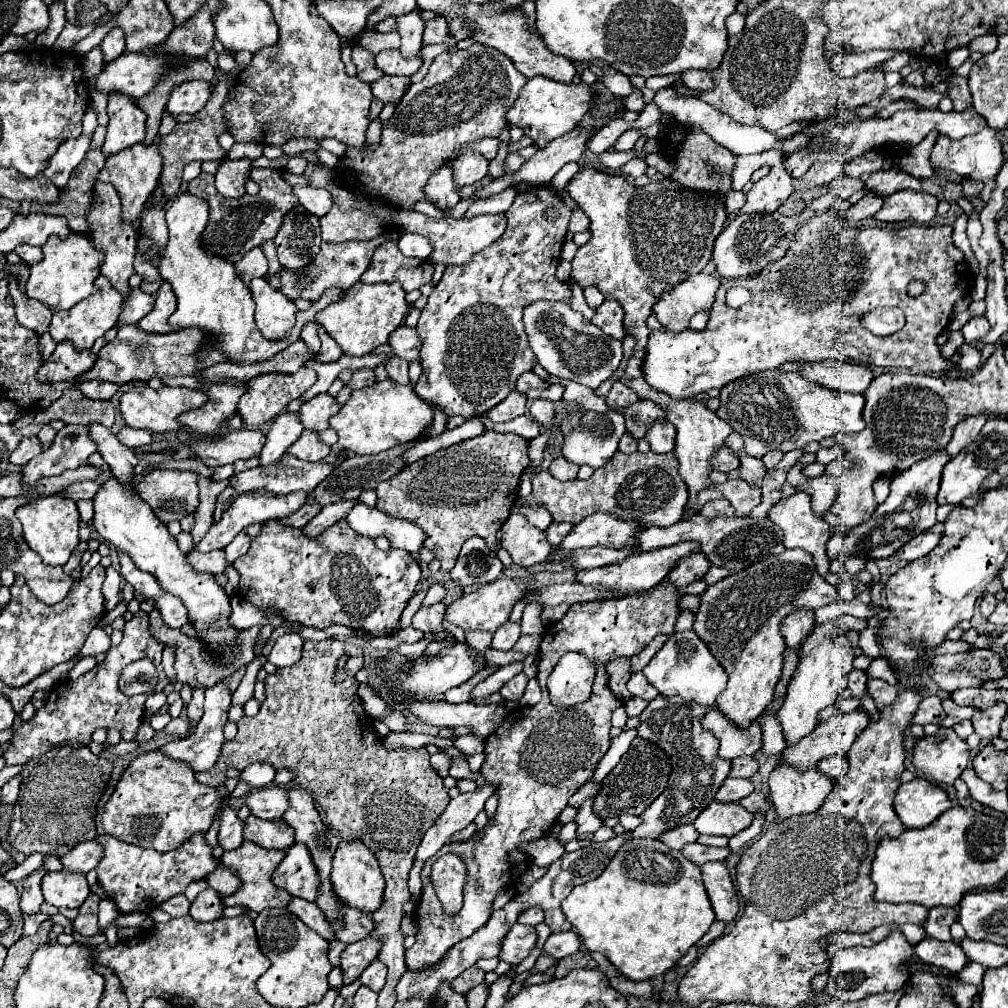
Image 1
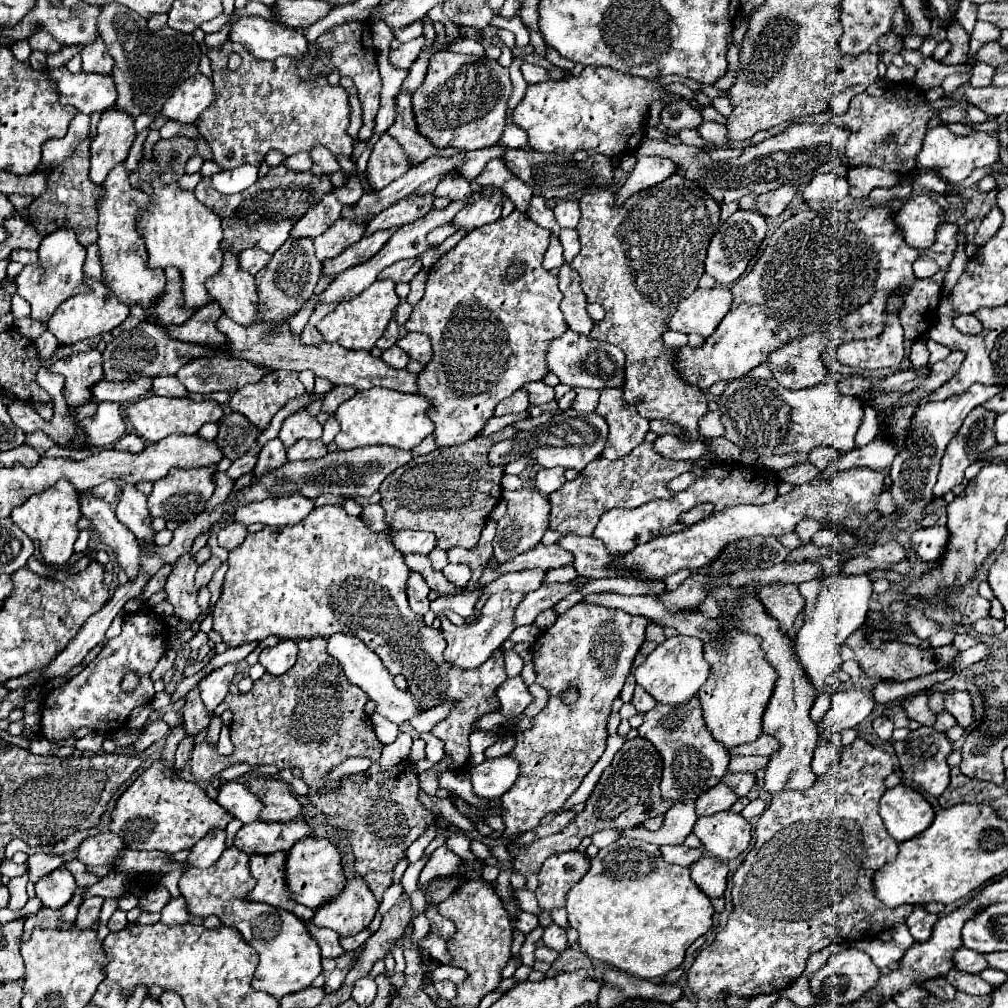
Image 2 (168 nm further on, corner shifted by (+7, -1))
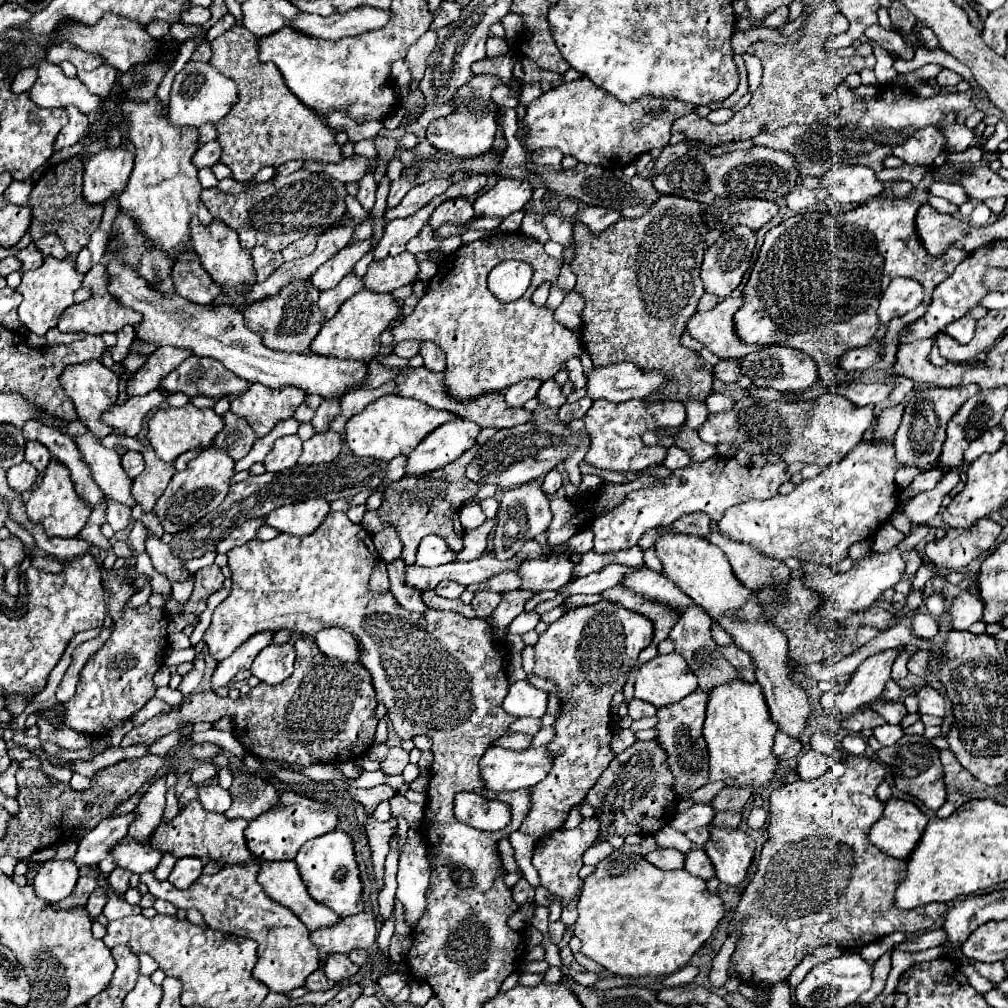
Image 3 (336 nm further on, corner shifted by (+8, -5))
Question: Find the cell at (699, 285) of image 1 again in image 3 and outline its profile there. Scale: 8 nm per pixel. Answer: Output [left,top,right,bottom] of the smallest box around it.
[686,298,758,358]

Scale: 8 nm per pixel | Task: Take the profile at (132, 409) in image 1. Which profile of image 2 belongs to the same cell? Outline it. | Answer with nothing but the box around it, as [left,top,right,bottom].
[125,396,223,444]

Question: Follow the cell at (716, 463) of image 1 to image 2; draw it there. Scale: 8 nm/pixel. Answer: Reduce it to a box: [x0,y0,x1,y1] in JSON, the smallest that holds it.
[549,442,721,536]

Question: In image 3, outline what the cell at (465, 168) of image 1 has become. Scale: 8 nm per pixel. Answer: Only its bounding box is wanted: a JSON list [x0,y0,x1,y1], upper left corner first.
[430,198,474,230]

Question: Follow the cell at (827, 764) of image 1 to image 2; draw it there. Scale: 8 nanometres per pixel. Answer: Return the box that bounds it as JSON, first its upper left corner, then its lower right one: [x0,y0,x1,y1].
[813,742,839,776]

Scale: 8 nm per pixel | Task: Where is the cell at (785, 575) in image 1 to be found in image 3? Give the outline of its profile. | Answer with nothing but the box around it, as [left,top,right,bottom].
[704,680,778,790]

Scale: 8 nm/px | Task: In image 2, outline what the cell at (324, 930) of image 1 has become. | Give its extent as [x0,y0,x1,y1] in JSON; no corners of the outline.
[303,920,343,958]

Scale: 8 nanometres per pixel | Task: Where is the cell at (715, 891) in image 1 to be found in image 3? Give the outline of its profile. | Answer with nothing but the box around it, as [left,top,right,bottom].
[684,848,714,880]

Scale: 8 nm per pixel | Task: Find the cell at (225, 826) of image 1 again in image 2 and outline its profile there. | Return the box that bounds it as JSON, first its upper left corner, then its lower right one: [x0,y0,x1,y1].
[189,830,227,868]

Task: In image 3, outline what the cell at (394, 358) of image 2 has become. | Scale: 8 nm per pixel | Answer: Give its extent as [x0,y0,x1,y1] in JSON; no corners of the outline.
[394,340,422,358]

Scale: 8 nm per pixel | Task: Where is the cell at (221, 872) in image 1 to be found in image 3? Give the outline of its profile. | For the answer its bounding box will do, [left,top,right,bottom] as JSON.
[140,864,320,992]

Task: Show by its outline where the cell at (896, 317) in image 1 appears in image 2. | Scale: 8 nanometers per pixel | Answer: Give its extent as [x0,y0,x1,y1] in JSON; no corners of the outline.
[767,332,829,390]

